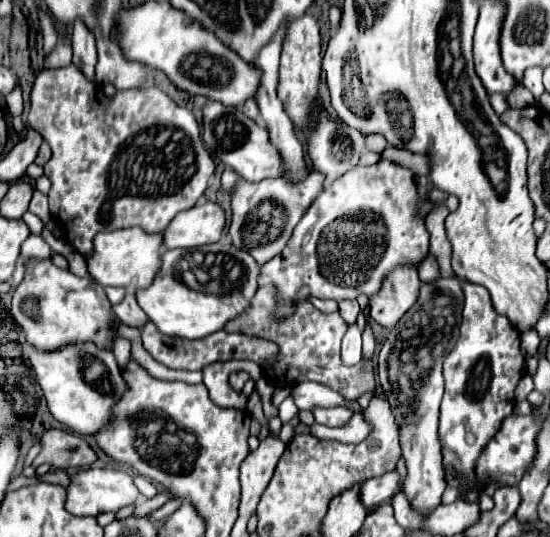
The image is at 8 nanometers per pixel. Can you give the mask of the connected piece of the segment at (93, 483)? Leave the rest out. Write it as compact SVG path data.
M89 468L79 470L71 476L71 482L67 486L67 502L65 510L75 516L97 516L99 512L117 512L119 508L133 504L137 500L137 488L133 484L133 478L121 470L111 468Z

